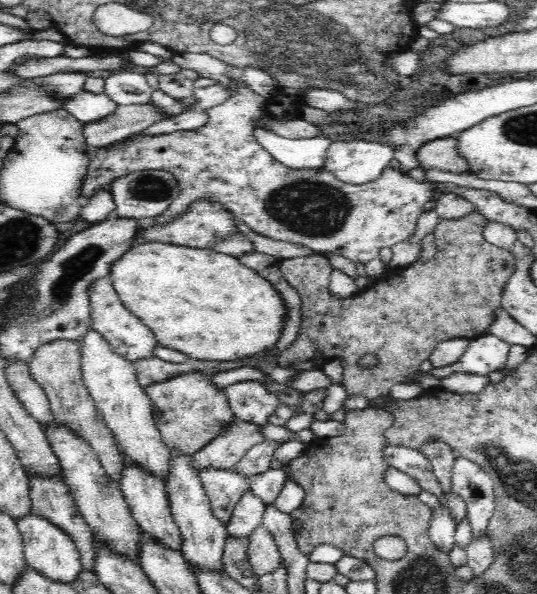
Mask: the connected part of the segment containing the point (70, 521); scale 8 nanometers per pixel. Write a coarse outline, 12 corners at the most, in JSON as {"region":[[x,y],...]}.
{"region":[[27,473],[31,511],[65,531],[92,572],[95,533],[64,478]]}

